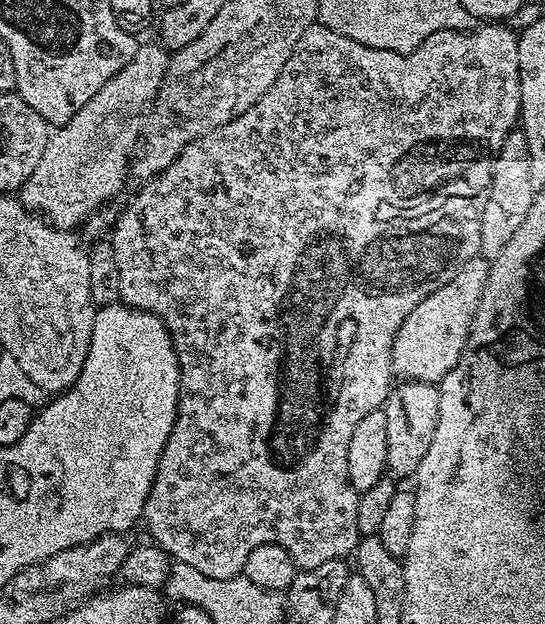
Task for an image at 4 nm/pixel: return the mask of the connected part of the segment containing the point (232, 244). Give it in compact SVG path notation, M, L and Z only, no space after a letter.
M319 22L310 23L309 29L299 38L294 46L292 54L287 58L283 70L277 76L276 82L267 89L263 95L257 97L248 105L249 109L238 111L233 119L227 121L223 126L212 128L207 134L200 136L195 142L191 142L177 155L177 161L171 166L158 172L137 192L137 197L125 208L125 213L117 220L117 229L111 233L113 242L113 253L119 262L119 270L122 277L137 276L134 280L126 279L123 284L123 296L131 308L141 308L144 312L154 312L164 321L165 327L173 337L173 345L176 346L177 360L181 364L181 403L177 406L177 418L173 424L172 432L165 443L164 450L157 463L157 473L153 479L147 502L142 512L143 524L149 527L150 534L156 539L156 545L174 561L182 564L190 564L200 570L204 576L210 576L216 580L228 580L240 573L247 562L247 554L255 550L255 546L264 544L278 544L287 550L293 563L298 569L304 570L323 566L323 562L332 560L345 560L352 557L357 550L357 544L361 541L359 530L359 518L357 517L358 493L351 486L349 471L347 470L347 446L351 446L351 434L355 425L368 414L376 412L384 405L385 399L391 391L391 383L394 379L393 363L391 362L391 350L395 342L395 334L399 326L439 286L443 286L463 266L465 260L478 255L481 251L481 215L487 207L488 196L491 196L491 178L493 177L493 157L503 146L507 134L514 129L521 115L521 71L519 70L519 46L517 45L518 33L504 28L501 22L485 22L476 28L468 30L460 28L444 28L438 32L432 32L429 37L414 48L412 52L392 52L382 48L372 48L366 44L355 42L335 30L325 28Z

